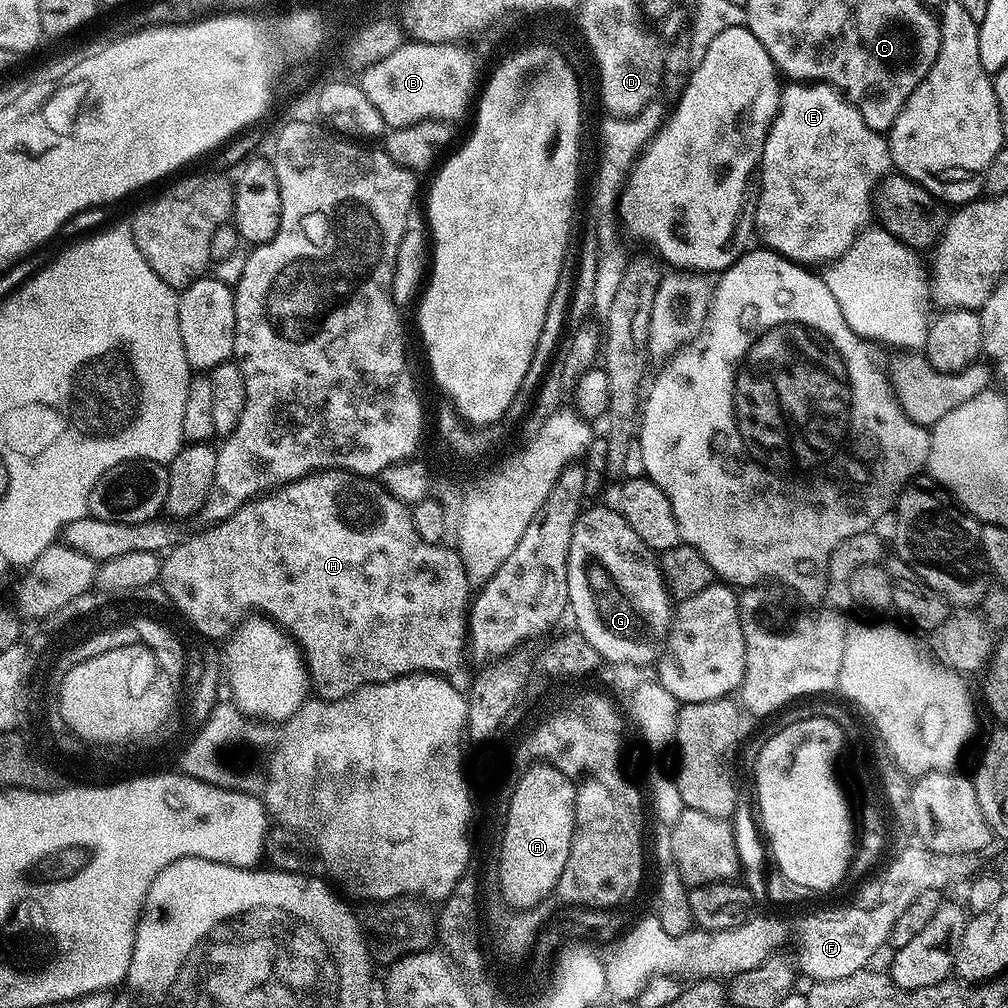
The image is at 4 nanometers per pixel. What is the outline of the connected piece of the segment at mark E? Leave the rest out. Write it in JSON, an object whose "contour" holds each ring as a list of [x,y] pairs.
{"contour":[[[792,82],[780,93],[780,108],[768,131],[758,165],[760,197],[756,200],[756,228],[765,245],[801,266],[827,265],[852,248],[874,212],[874,193],[893,167],[888,141],[862,118],[859,107],[845,93],[823,82]]]}

